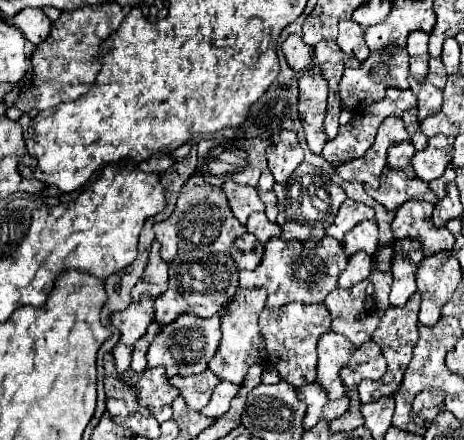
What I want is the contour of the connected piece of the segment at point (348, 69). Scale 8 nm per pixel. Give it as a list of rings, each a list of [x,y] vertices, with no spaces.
[[[389,47],[389,53],[381,55],[381,53],[371,53],[367,61],[357,61],[357,59],[349,59],[345,63],[345,71],[339,83],[339,95],[341,95],[341,109],[349,109],[355,111],[367,103],[375,103],[381,101],[381,97],[385,97],[385,91],[389,87],[397,87],[397,89],[409,89],[409,53],[407,49],[397,49],[397,47]]]

